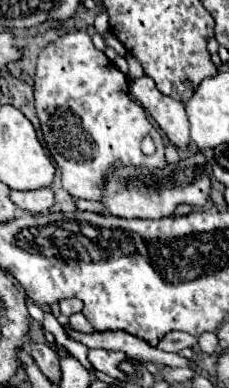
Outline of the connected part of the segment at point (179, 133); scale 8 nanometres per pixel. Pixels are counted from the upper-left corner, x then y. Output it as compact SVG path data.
M147 75L131 81L131 95L159 123L167 139L177 149L189 149L191 145L189 121L187 121L185 105L181 101L175 101L159 93L159 89L155 87L155 81L151 81L151 77Z

